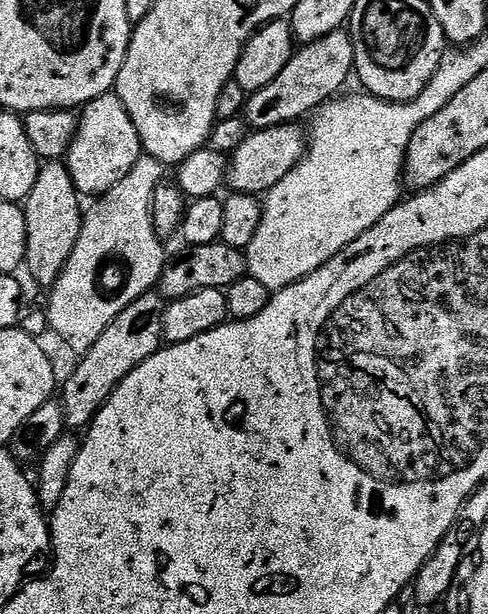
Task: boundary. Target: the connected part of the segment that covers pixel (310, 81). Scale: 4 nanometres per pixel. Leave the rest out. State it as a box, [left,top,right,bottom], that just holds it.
[245,29,355,131]

